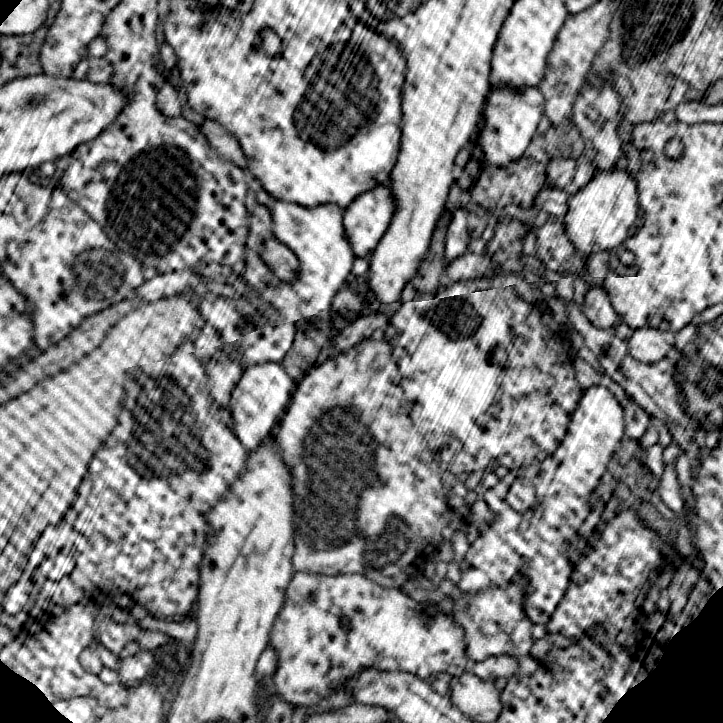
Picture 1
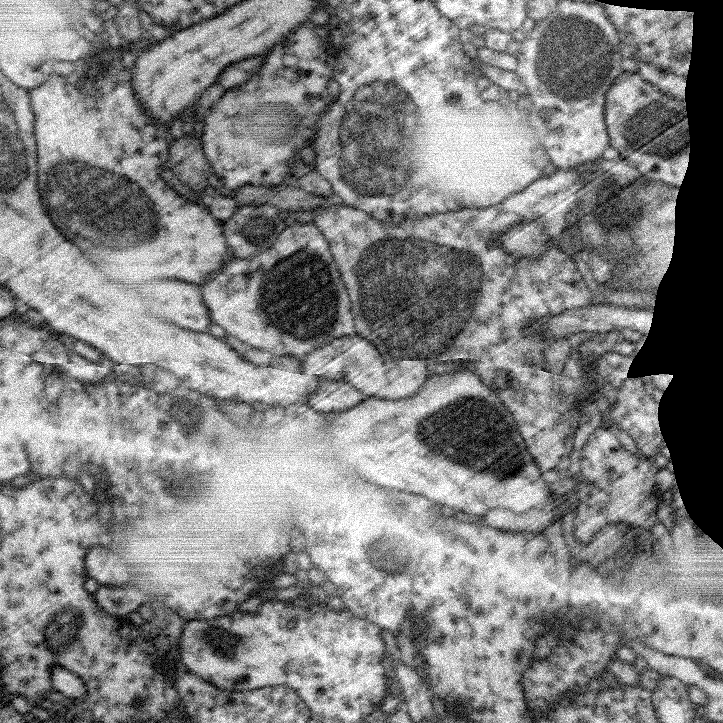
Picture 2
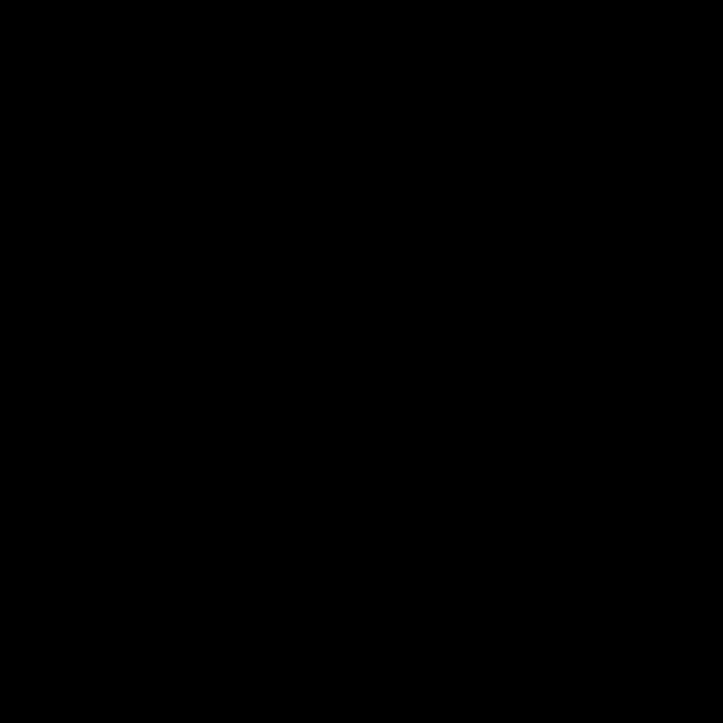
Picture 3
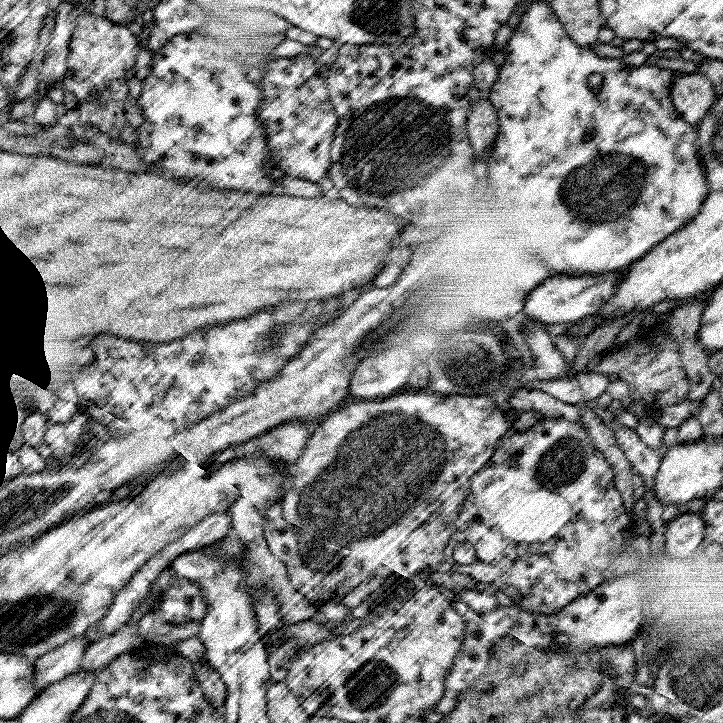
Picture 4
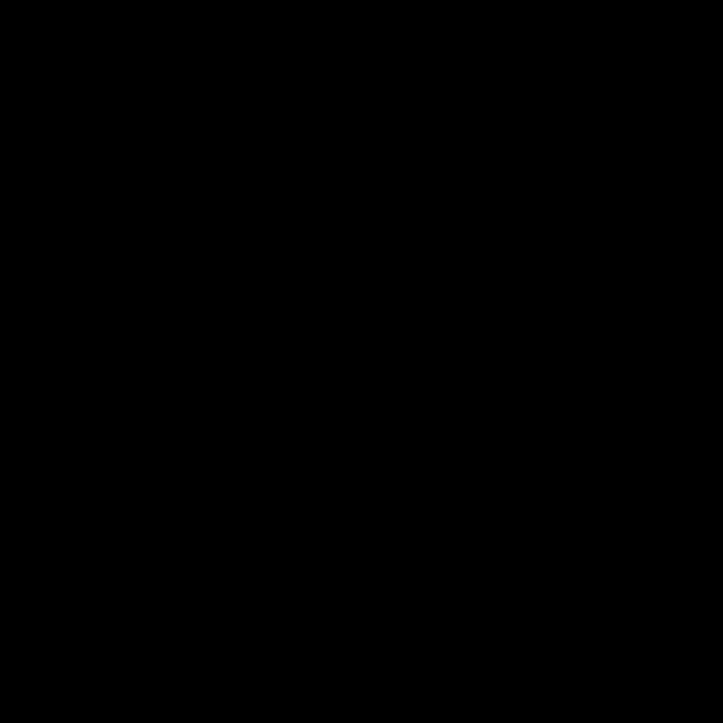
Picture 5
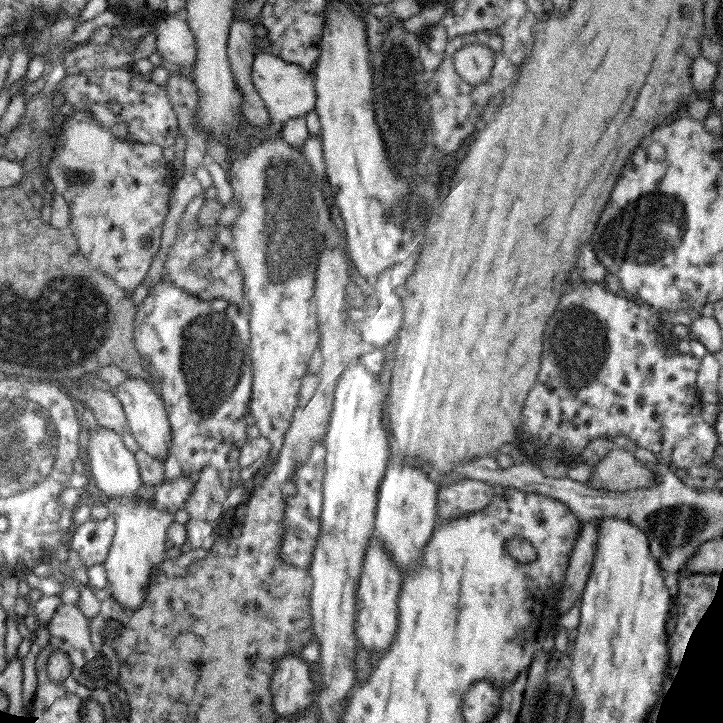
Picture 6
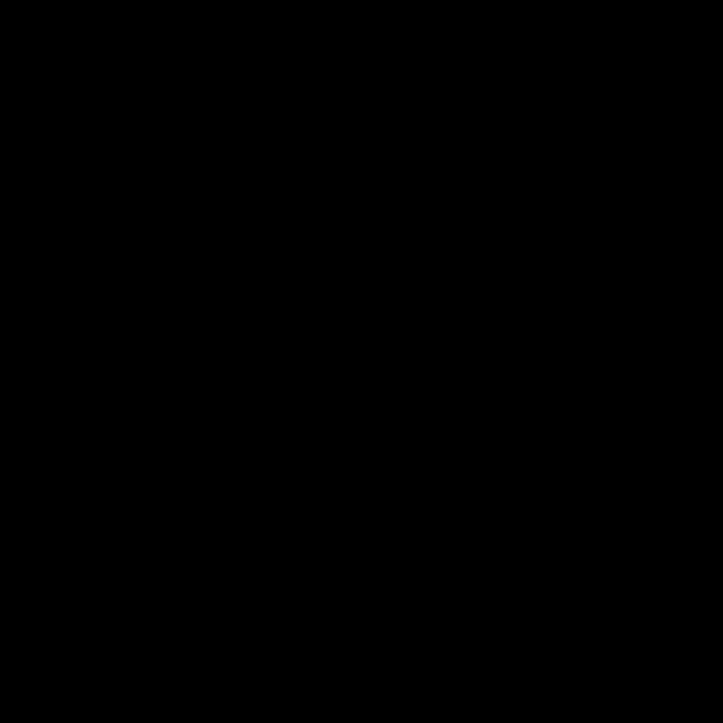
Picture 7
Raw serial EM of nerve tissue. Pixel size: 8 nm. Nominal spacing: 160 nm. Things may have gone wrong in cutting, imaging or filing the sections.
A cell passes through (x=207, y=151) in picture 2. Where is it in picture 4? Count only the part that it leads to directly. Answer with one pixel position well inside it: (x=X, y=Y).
(x=401, y=142)

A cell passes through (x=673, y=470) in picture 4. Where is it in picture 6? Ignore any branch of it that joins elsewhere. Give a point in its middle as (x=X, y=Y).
(x=149, y=422)

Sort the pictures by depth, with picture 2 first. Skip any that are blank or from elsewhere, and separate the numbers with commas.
2, 1, 4, 6

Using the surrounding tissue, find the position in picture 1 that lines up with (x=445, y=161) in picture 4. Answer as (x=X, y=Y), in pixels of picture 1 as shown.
(x=198, y=179)

